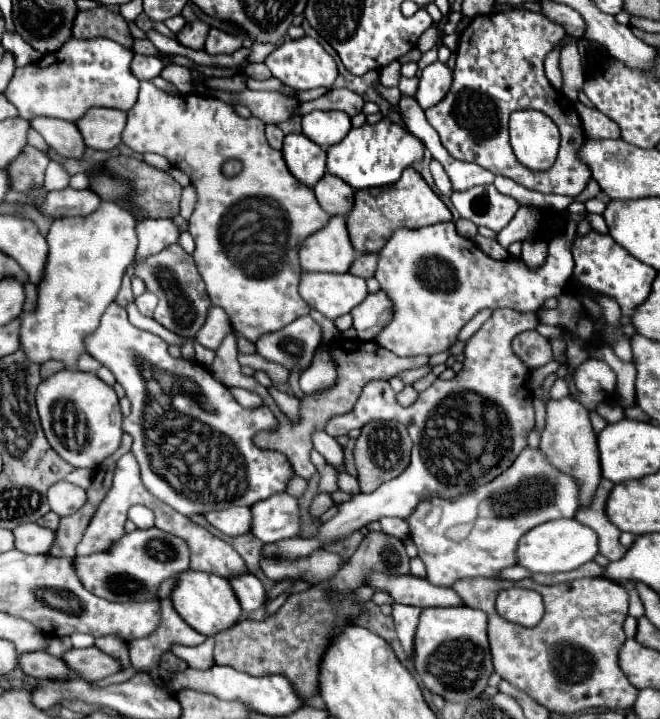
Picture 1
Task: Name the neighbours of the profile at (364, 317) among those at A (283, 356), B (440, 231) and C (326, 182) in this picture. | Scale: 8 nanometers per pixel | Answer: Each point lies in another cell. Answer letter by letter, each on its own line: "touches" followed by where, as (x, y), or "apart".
A: apart
B: touches (393, 311)
C: apart

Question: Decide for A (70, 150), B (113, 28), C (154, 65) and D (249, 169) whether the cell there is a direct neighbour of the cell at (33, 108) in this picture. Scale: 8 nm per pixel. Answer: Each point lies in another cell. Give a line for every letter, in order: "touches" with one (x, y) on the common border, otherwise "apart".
A: touches (52, 117)
B: touches (104, 37)
C: touches (130, 69)
D: touches (137, 97)

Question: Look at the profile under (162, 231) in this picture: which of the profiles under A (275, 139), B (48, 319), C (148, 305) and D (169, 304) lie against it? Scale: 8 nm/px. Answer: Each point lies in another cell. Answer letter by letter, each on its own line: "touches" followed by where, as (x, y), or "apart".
A: apart
B: touches (137, 240)
C: apart
D: touches (158, 252)

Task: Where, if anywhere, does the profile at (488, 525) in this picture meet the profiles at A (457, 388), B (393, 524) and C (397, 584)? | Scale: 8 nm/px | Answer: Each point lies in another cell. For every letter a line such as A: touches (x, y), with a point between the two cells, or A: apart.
A: touches (469, 491)
B: touches (407, 527)
C: touches (436, 585)

